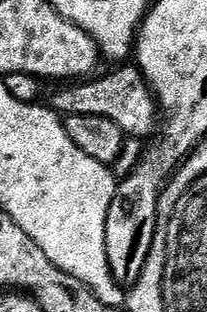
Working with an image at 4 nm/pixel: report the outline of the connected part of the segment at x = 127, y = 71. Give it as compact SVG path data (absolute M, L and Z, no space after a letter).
M126 66L115 67L118 69L108 73L107 76L95 75L93 78L82 78L77 82L55 87L58 89L50 96L49 107L63 118L72 114L112 118L112 122L116 122L116 126L120 126L120 130L130 138L150 136L153 132L155 135L160 124L160 107L154 95L154 89L143 78L141 68L137 66L122 67Z

